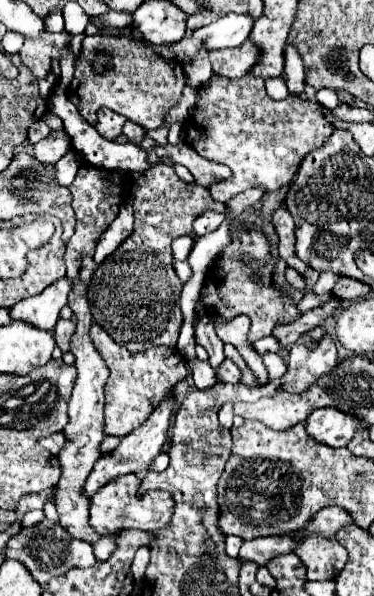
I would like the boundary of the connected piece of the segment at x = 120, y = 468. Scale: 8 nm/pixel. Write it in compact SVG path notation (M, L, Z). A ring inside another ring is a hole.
M168 394L168 400L162 400L156 410L148 416L148 420L136 428L132 434L124 436L120 440L120 446L110 452L110 454L104 454L92 468L88 480L86 480L86 486L84 486L84 494L90 498L92 494L96 494L96 490L100 486L104 486L108 480L116 478L116 476L122 476L122 474L128 474L128 472L134 472L134 474L142 474L142 472L148 472L154 458L162 452L166 440L168 440L168 428L170 428L170 418L172 418L172 408L174 408L174 394Z

